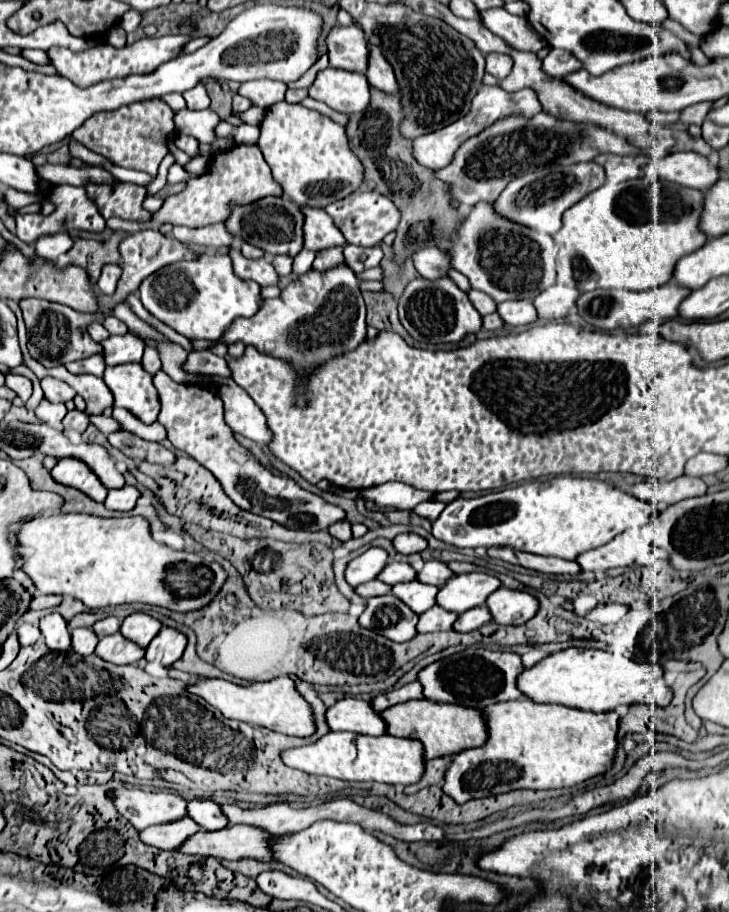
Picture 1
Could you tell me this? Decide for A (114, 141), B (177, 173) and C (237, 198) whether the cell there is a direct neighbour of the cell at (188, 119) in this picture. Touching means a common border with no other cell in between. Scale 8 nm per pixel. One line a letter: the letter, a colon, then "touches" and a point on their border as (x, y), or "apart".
A: touches (173, 123)
B: apart
C: touches (223, 149)

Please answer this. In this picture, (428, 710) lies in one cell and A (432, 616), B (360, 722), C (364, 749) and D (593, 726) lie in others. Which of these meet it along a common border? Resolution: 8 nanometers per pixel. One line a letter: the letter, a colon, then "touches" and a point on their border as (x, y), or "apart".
A: apart
B: touches (384, 722)
C: touches (412, 739)
D: touches (483, 743)

